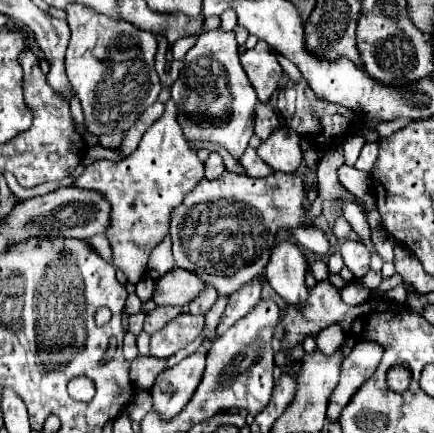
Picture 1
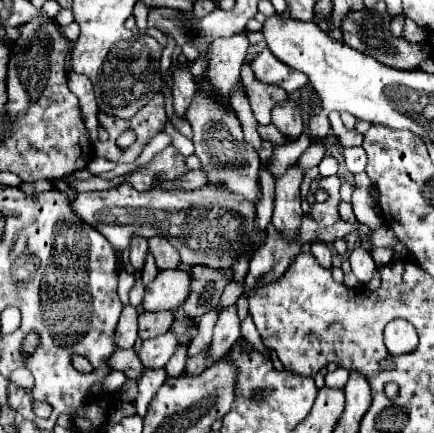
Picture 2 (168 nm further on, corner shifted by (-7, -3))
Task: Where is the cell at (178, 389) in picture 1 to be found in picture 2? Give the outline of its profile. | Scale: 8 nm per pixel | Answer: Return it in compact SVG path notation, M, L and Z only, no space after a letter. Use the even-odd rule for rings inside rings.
M235 304L227 306L221 314L219 320L215 324L215 332L213 332L213 340L209 344L211 348L211 360L217 362L221 356L227 354L227 350L231 350L231 346L237 342L237 338L241 336L239 330L239 318L235 312Z

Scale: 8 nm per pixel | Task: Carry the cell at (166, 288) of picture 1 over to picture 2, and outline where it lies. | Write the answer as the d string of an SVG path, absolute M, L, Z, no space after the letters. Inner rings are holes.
M163 270L157 278L147 286L143 308L149 312L157 310L175 310L179 308L187 294L191 292L191 276L189 272L177 270Z

